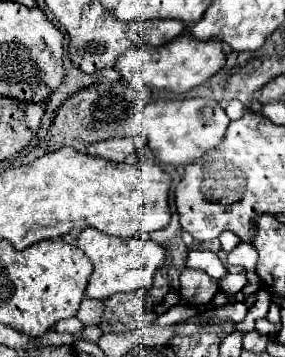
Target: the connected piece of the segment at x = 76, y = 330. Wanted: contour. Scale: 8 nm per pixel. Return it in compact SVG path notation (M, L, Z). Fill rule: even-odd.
M78 318L60 320L60 322L54 326L56 332L70 332L70 334L76 334L76 336L82 332L82 328L84 328L84 324L82 324Z

